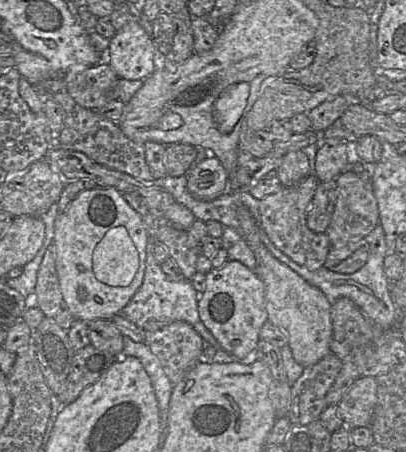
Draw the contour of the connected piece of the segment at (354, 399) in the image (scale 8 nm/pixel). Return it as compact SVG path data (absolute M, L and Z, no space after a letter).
M360 377L339 402L344 425L350 429L370 427L377 404L376 377Z

